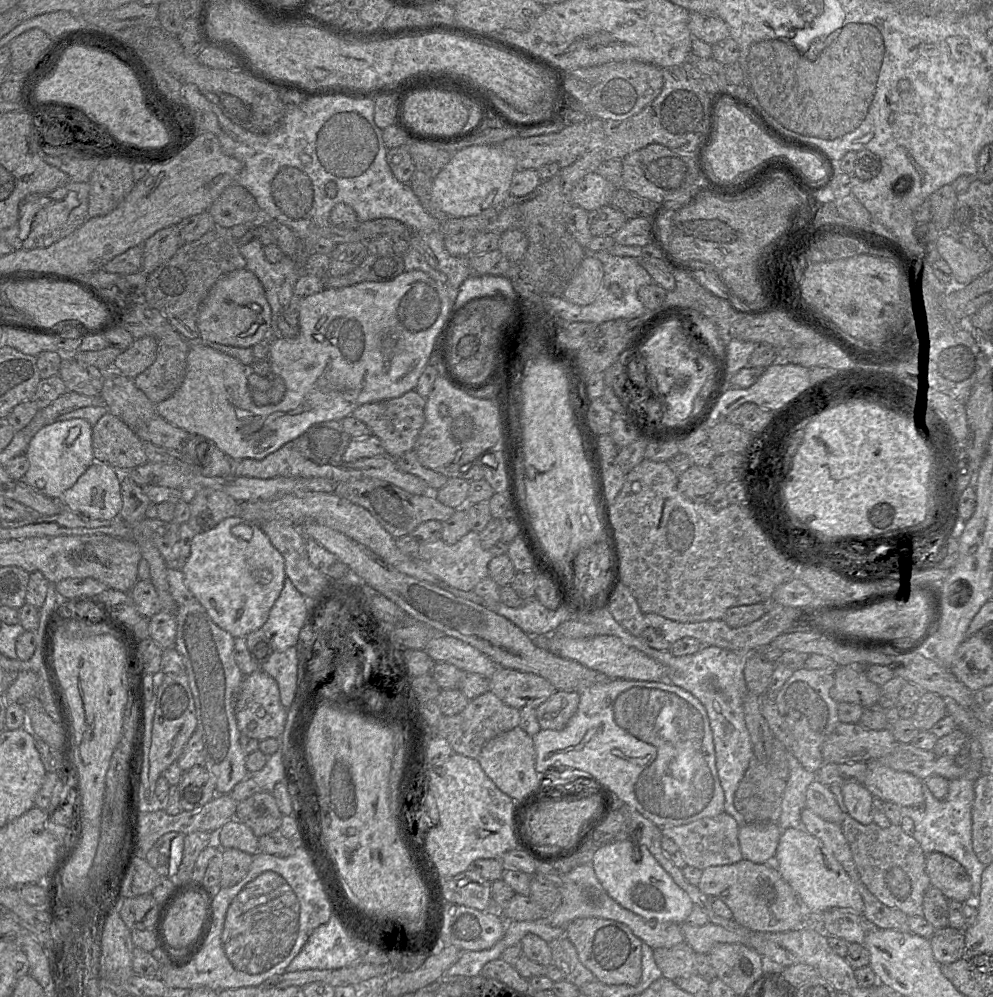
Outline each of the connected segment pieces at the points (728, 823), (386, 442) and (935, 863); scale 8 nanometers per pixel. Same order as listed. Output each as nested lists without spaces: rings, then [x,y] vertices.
[[[726,812],[684,825],[661,828],[662,835],[672,839],[677,844],[686,865],[700,870],[712,866],[734,864],[743,859],[738,841],[738,831],[738,823]]]
[[[412,390],[397,398],[363,404],[357,407],[351,415],[366,424],[371,434],[380,439],[385,455],[396,458],[414,449],[416,439],[425,421],[425,403],[426,399]]]
[[[940,852],[925,856],[926,872],[932,887],[939,889],[949,901],[974,901],[971,879],[963,865]]]

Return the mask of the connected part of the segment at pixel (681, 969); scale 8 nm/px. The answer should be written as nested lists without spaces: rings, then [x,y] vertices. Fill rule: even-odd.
[[[685,942],[670,948],[653,949],[653,955],[662,977],[666,979],[674,981],[695,974],[696,953]]]

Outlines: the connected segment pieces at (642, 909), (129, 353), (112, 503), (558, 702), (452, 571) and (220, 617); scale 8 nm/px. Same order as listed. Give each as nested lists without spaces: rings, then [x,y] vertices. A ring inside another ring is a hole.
[[[632,839],[598,847],[591,864],[608,895],[625,909],[647,920],[682,924],[693,909],[690,897],[659,865],[647,847]]]
[[[151,336],[135,339],[133,344],[115,359],[112,370],[134,379],[153,364],[157,355],[157,341]]]
[[[94,461],[58,500],[66,509],[91,519],[119,518],[123,505],[121,473],[108,464]]]
[[[556,691],[536,708],[536,716],[540,728],[563,729],[576,713],[579,701],[579,692]]]
[[[470,530],[466,535],[454,544],[447,544],[442,539],[435,541],[419,542],[419,550],[414,561],[426,572],[436,576],[446,584],[461,591],[471,591],[484,578],[488,576],[488,563],[494,557],[489,550],[482,548],[479,533]]]
[[[238,515],[223,519],[206,532],[195,534],[190,554],[180,568],[185,584],[194,598],[205,608],[213,622],[234,638],[246,637],[264,625],[286,578],[284,559],[260,526],[247,522]]]

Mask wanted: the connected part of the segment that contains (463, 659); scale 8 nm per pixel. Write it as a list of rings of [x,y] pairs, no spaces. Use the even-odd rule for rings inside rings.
[[[439,635],[431,639],[424,651],[435,662],[450,663],[464,673],[478,673],[490,678],[498,668],[492,659],[475,647],[448,635]]]

